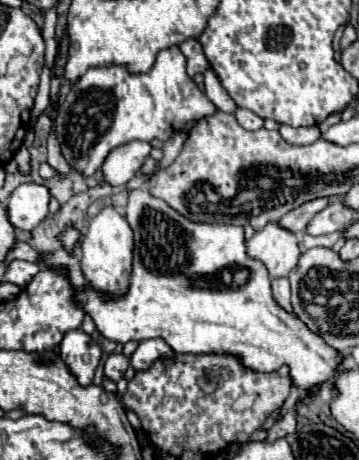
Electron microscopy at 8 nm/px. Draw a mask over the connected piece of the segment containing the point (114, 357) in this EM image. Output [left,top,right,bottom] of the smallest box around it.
[104,354,130,382]

